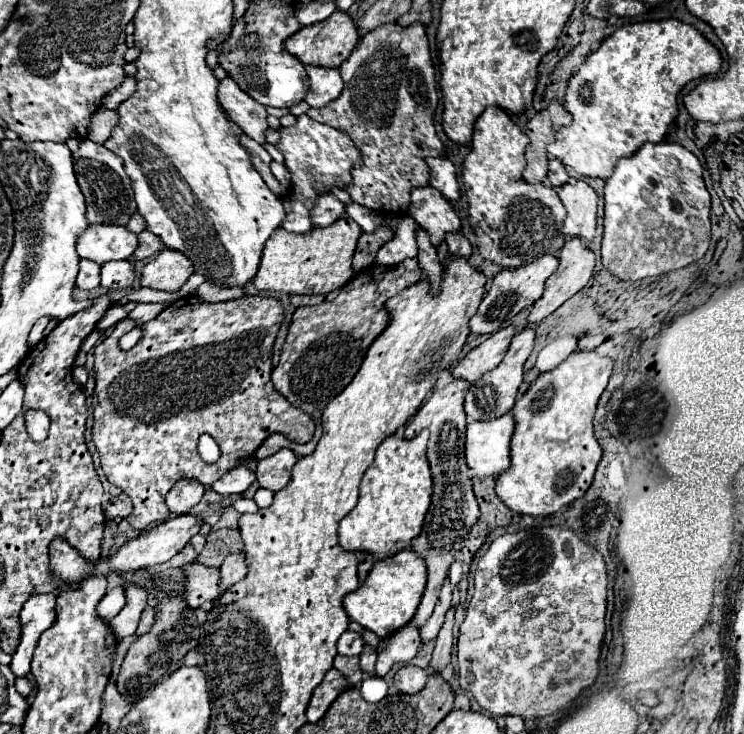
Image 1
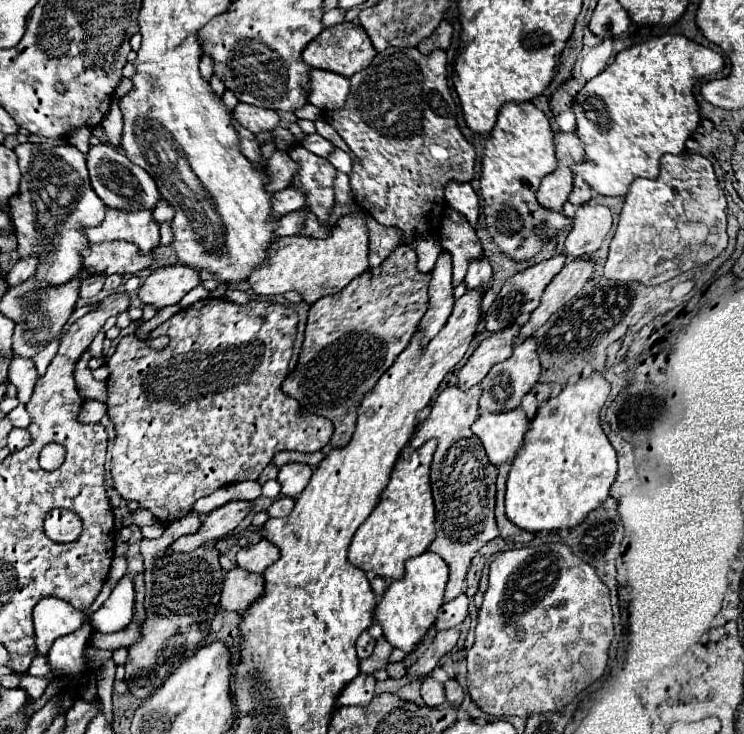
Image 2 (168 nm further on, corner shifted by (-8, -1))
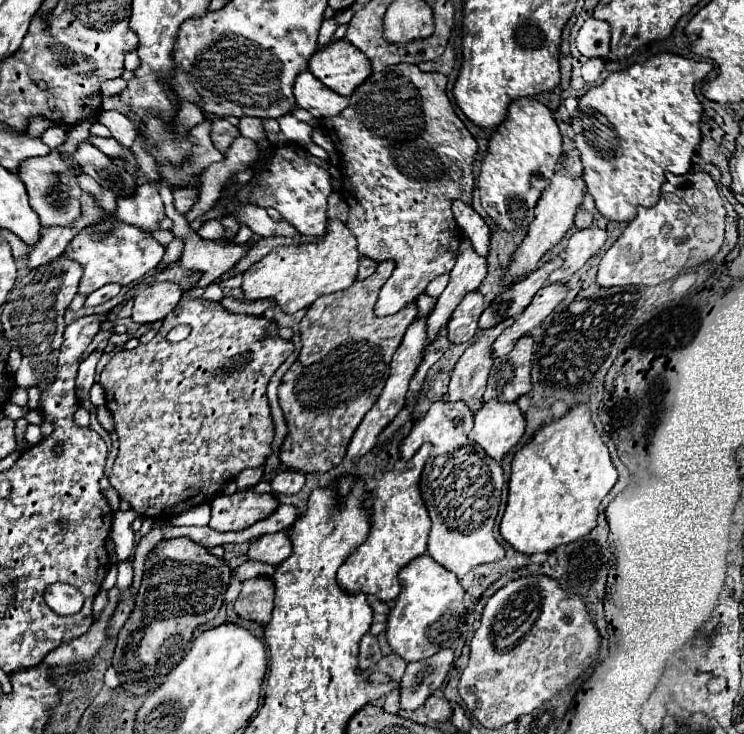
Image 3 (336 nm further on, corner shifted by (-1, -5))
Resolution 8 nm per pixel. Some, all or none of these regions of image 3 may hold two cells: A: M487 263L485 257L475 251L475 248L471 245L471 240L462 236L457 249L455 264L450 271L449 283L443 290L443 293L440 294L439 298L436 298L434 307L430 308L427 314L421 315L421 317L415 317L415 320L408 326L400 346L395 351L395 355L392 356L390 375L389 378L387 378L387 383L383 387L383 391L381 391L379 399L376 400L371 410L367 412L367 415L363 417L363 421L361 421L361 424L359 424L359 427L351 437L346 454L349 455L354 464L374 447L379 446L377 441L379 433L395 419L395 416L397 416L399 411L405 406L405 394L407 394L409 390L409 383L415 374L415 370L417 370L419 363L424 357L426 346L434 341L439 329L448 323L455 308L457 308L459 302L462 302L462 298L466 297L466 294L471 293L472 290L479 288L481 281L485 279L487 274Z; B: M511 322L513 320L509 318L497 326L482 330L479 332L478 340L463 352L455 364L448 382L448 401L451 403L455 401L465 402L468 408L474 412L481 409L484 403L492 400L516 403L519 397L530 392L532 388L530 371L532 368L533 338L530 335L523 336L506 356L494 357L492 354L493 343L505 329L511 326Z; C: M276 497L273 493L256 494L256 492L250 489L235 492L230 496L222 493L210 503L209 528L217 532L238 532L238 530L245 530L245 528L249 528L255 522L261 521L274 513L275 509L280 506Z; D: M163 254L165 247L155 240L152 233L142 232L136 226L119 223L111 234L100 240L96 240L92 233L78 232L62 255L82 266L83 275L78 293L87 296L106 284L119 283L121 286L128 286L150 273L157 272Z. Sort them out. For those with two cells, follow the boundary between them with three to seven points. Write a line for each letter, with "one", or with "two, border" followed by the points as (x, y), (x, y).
A: two, border (432, 308), (426, 319), (428, 343)
B: two, border (494, 357), (481, 397), (484, 402)
C: one
D: one

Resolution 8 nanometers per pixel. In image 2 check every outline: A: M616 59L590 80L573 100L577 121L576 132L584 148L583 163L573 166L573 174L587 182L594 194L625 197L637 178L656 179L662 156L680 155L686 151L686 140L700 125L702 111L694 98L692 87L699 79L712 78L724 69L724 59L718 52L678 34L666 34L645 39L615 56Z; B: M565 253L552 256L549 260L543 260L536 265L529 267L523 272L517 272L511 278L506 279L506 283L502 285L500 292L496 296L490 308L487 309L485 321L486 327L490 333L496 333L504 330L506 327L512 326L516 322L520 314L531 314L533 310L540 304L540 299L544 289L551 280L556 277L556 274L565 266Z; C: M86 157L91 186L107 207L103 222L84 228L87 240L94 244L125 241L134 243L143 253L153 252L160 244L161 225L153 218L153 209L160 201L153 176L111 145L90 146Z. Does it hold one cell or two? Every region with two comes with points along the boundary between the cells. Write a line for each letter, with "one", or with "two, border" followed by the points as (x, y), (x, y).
A: one
B: one
C: two, border (107, 208), (135, 210), (146, 207), (152, 209)

